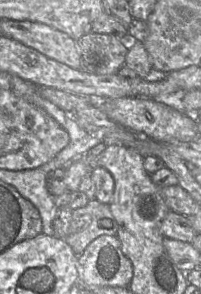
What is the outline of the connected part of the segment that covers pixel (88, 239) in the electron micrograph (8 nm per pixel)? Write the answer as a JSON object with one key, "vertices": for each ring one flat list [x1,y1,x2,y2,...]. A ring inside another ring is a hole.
{"vertices":[[94,199,86,206,73,210,70,227,64,240,72,247,74,253,80,256,96,238,102,235,116,236,117,231,118,224,110,206],[102,219,111,219,112,227,101,227]]}

